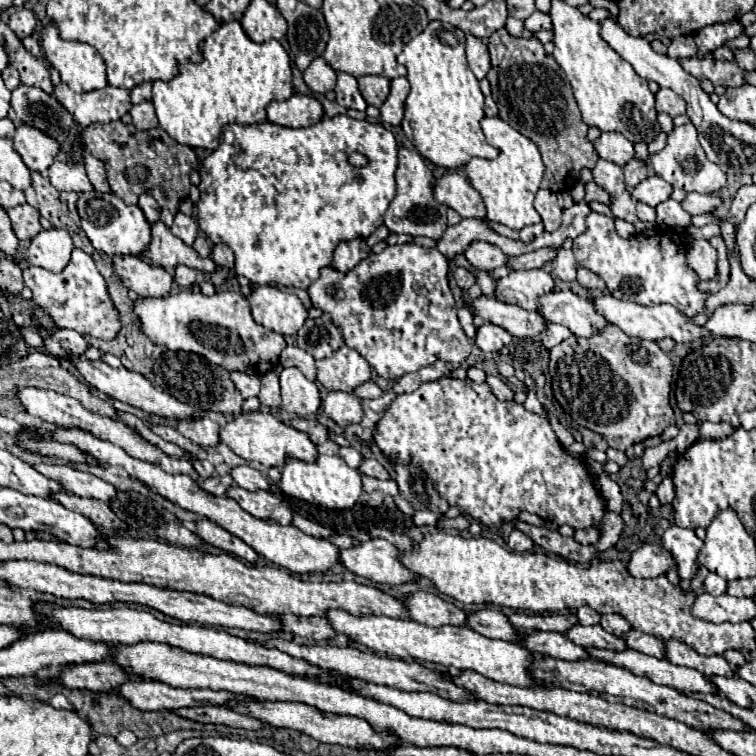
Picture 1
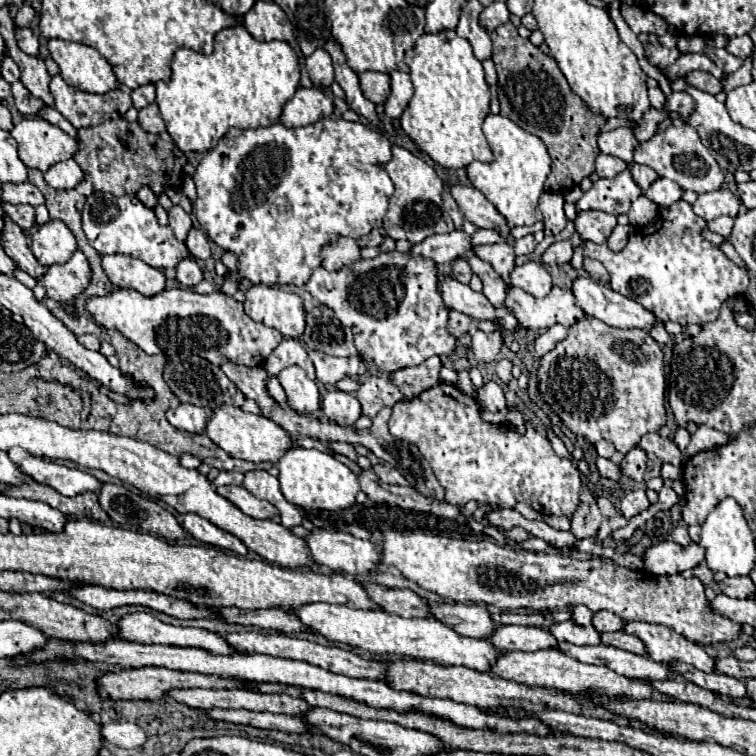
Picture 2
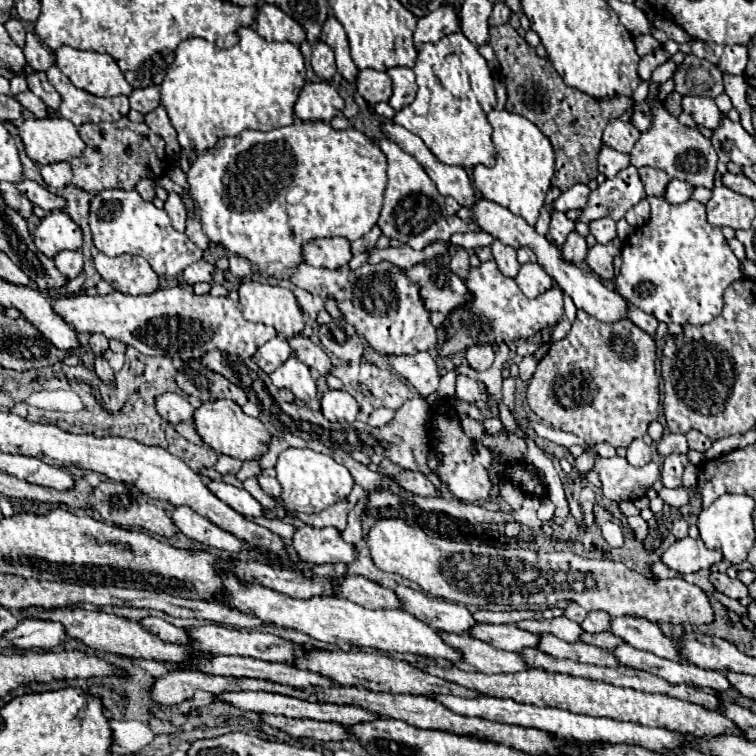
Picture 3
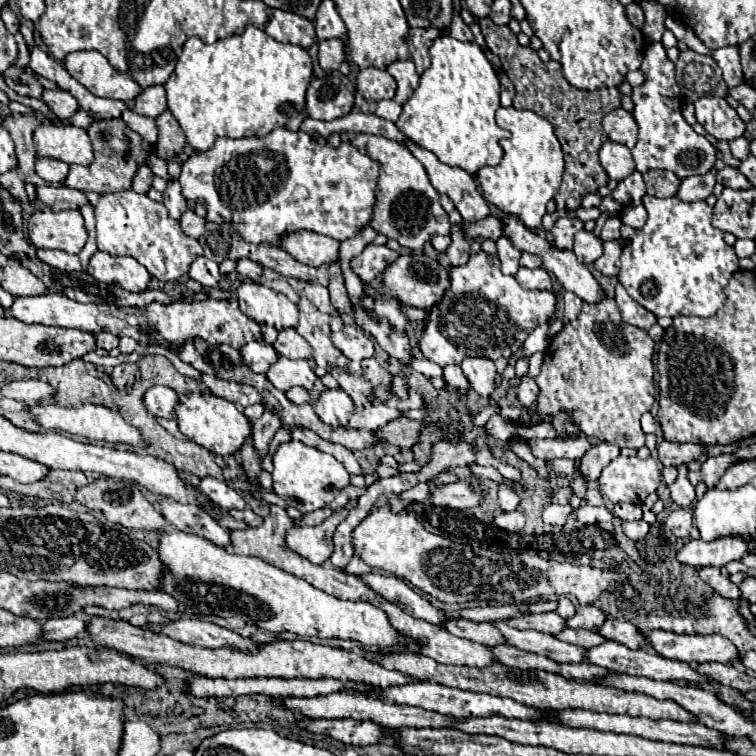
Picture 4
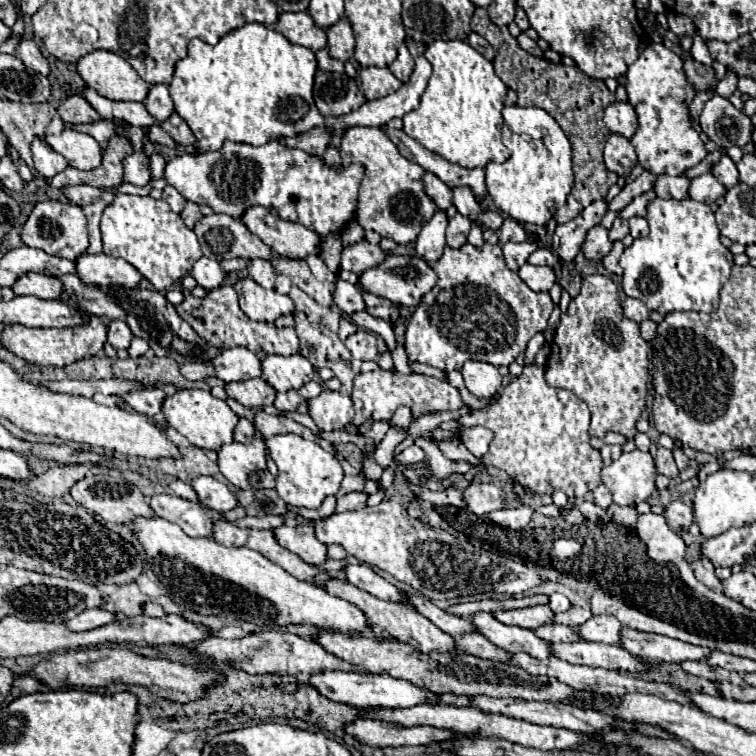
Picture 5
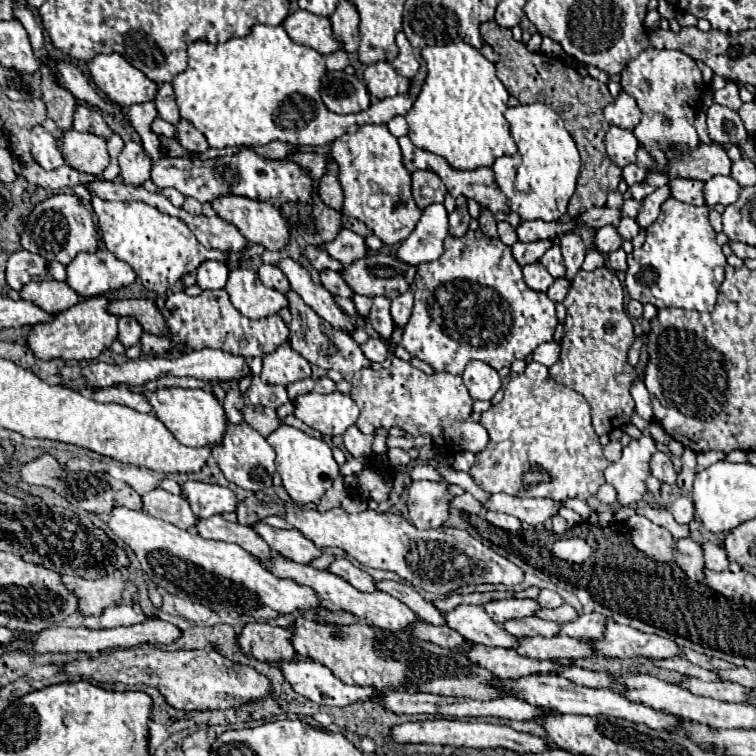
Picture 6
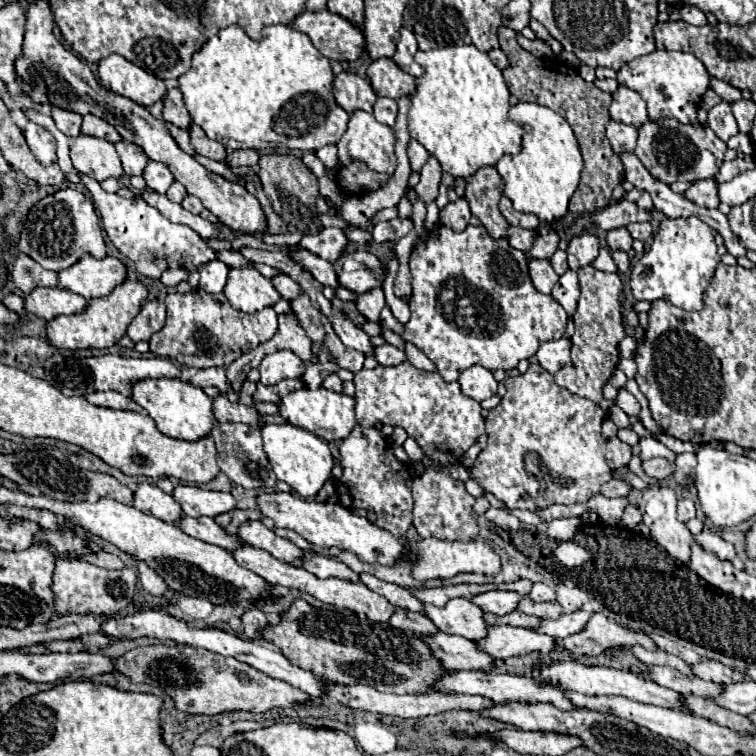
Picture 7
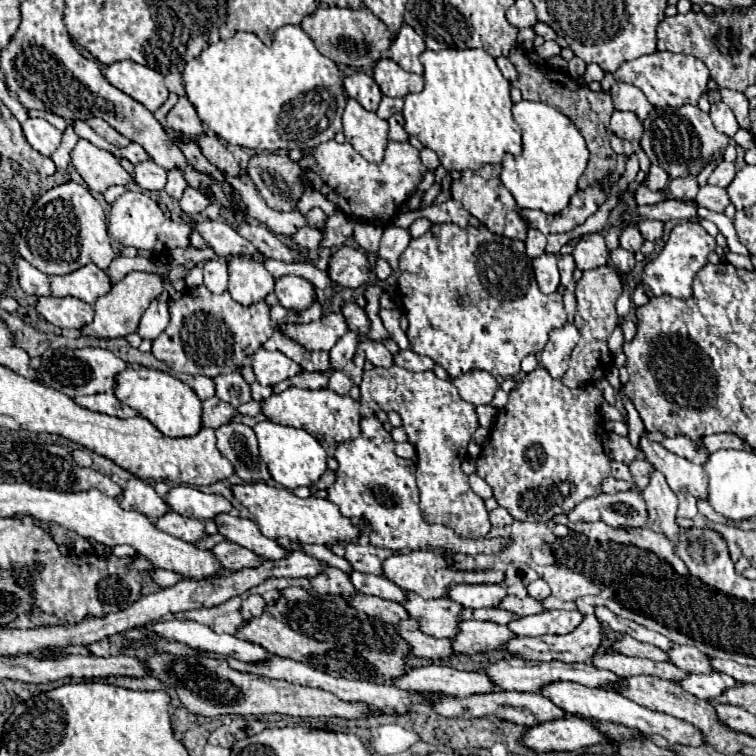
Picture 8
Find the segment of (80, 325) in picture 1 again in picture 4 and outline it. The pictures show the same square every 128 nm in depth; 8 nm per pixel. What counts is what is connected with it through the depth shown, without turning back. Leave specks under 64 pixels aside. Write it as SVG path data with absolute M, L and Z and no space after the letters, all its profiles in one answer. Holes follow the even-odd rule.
M38 248L36 250L36 260L44 262L48 266L54 266L58 270L66 270L66 272L78 272L78 270L82 270L78 256L66 254L62 250L44 250L44 248Z

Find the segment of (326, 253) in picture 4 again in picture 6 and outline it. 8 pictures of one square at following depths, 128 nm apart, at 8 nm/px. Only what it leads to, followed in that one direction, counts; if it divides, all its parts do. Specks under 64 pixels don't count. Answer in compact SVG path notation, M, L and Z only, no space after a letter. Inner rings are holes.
M226 194L226 196L214 198L210 204L212 204L214 212L216 212L222 220L234 224L234 226L240 230L240 234L242 234L248 242L262 244L262 246L268 248L268 250L280 250L280 248L288 242L288 238L290 238L288 222L280 216L280 210L274 208L272 204L268 204L268 202L252 200L252 198L246 198L246 196Z

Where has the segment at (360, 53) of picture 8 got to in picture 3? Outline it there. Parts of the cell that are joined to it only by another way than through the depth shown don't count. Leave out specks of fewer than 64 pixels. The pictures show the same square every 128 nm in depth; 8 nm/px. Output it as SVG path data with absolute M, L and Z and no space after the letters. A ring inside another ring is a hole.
M262 4L258 8L256 32L270 42L288 40L292 44L302 44L306 40L304 28L294 18L290 18L286 12L272 4Z

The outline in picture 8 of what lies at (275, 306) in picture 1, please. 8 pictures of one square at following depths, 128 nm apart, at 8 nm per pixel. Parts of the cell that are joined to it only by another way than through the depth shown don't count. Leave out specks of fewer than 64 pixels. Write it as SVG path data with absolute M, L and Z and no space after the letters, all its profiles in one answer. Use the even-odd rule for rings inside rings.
M230 256L228 274L228 292L238 304L254 304L274 290L274 278L260 258Z

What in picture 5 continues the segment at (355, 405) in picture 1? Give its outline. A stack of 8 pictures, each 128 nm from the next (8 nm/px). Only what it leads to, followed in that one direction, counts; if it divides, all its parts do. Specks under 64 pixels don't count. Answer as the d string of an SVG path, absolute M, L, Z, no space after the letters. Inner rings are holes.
M324 390L316 398L308 400L308 414L324 432L342 430L354 418L354 404L346 392Z

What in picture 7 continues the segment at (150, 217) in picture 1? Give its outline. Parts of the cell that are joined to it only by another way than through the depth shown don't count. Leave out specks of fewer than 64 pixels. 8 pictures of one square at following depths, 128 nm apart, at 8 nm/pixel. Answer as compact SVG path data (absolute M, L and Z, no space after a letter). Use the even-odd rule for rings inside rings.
M124 140L114 146L116 146L116 152L120 154L124 174L126 176L140 176L146 162L148 162L148 156L144 154L144 150L140 146L136 146L132 142L124 142Z

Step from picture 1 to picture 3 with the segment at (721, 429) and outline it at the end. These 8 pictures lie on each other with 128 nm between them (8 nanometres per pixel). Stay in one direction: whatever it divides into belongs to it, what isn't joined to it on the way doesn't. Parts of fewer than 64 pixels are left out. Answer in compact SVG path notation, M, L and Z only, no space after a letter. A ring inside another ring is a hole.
M668 456L662 466L662 482L666 488L676 488L682 484L682 470L686 466L686 456Z

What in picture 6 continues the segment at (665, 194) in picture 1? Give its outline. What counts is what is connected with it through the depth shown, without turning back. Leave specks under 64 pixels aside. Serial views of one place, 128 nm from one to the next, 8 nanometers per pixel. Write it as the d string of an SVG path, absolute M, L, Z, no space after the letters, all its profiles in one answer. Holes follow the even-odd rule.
M714 176L712 180L706 182L704 186L704 198L706 198L706 206L714 208L716 204L734 204L740 196L740 186L736 180L732 180L730 176Z

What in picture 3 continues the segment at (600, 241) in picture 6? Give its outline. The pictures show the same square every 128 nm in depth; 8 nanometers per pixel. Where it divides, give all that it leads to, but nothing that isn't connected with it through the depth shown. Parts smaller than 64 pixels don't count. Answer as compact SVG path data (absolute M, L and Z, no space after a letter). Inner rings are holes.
M576 230L568 236L566 244L562 246L562 254L568 262L572 264L580 264L586 260L586 254L588 254L588 244L586 244L586 238L580 236Z

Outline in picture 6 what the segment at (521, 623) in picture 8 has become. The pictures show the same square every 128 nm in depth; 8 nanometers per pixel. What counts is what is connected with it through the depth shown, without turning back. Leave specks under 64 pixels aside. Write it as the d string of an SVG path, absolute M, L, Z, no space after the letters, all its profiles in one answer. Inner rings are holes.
M590 612L560 626L560 634L570 638L600 638L604 632L604 616Z

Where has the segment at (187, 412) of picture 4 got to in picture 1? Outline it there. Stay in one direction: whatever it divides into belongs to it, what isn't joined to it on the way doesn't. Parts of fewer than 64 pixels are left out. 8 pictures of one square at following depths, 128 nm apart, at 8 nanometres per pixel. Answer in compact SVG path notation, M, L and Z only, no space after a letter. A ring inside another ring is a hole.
M248 412L248 414L238 414L232 420L226 422L226 426L220 428L220 442L224 442L234 454L248 462L256 462L262 466L284 466L284 458L292 456L298 460L312 462L316 460L318 452L316 446L310 442L310 438L304 432L298 432L292 426L286 426L272 414L262 414L262 412Z

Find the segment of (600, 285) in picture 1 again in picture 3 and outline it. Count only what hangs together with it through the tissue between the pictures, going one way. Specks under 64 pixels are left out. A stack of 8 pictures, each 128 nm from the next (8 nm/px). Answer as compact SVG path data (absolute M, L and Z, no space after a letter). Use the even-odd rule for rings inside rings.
M612 240L608 244L596 244L588 250L586 262L588 266L604 280L614 278L614 258L620 254L620 240Z

